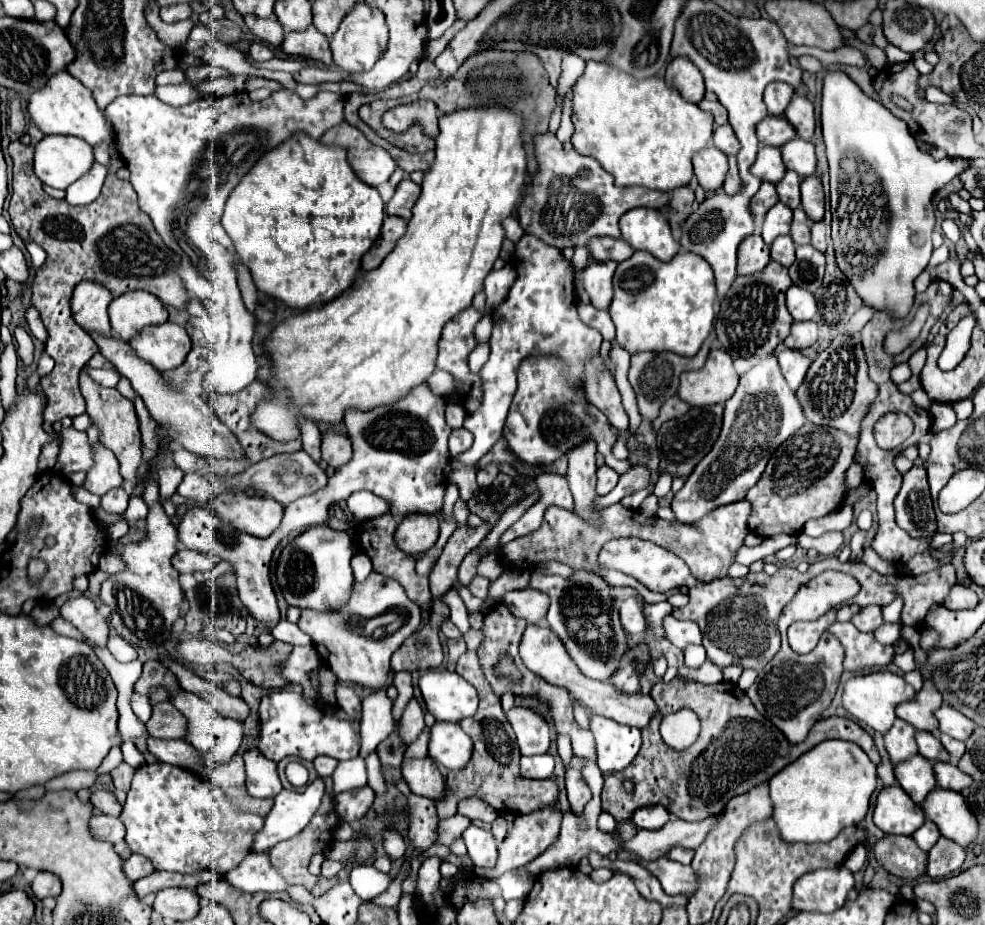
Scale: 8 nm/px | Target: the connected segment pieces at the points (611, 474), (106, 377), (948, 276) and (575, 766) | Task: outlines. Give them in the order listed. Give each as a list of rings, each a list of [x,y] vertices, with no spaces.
[[[605,464],[601,468],[597,468],[597,494],[601,494],[601,496],[609,494],[615,488],[617,480],[619,480],[619,474],[613,468],[609,468]]]
[[[85,366],[85,370],[99,382],[99,384],[103,384],[103,386],[117,386],[117,382],[121,380],[121,374],[117,372],[117,370],[93,370],[93,368],[89,368],[89,366]]]
[[[947,260],[947,262],[939,264],[939,266],[935,266],[935,268],[929,270],[929,272],[931,272],[931,280],[935,280],[935,278],[943,278],[943,280],[951,282],[957,290],[963,292],[963,288],[965,288],[967,284],[965,284],[963,278],[959,276],[959,266],[961,266],[959,260]]]
[[[573,756],[569,766],[565,766],[565,786],[567,786],[567,798],[571,804],[571,810],[581,816],[585,804],[591,800],[591,790],[581,774],[585,762],[579,756]]]

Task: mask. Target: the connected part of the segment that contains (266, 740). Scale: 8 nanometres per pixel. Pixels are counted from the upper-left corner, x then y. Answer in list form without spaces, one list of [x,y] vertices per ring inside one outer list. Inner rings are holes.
[[[273,690],[263,696],[259,706],[261,716],[261,736],[259,736],[259,752],[279,762],[287,756],[315,760],[317,756],[331,756],[335,760],[349,760],[359,756],[361,736],[355,730],[351,720],[339,720],[337,708],[329,704],[311,704],[303,692],[297,690]]]

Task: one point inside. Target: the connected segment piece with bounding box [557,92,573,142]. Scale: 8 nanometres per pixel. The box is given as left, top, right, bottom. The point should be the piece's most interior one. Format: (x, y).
(565, 131)

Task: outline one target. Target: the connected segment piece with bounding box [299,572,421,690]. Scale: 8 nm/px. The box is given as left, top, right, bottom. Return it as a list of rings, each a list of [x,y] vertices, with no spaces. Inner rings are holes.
[[[371,572],[371,576],[363,584],[353,584],[351,600],[347,608],[343,608],[343,612],[303,610],[299,628],[313,638],[317,652],[341,682],[359,684],[369,690],[383,690],[389,684],[391,654],[419,628],[419,622],[419,606],[407,598],[403,586],[399,586],[391,578]],[[387,614],[393,614],[393,618]],[[381,616],[385,616],[387,622],[393,622],[393,626],[379,630],[385,632],[383,636],[373,636],[373,632],[365,630],[365,622]]]

